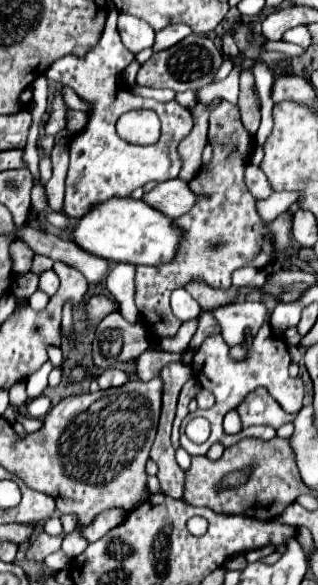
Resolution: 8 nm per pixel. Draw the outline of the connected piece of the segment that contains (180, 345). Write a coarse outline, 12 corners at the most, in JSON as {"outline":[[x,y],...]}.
{"outline":[[197,319],[183,321],[175,337],[153,345],[157,349],[187,351],[189,341],[193,339]]}

